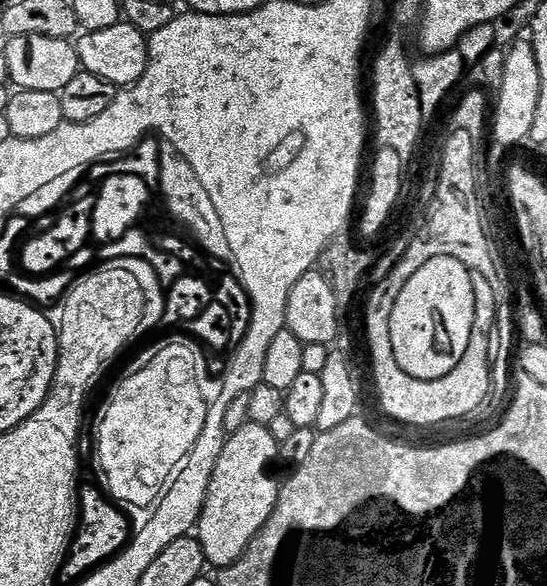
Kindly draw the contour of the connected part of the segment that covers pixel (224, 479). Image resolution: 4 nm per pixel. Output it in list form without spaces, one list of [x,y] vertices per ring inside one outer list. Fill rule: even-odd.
[[[248,422],[228,437],[217,468],[209,480],[203,511],[199,517],[197,537],[208,563],[212,567],[226,568],[242,556],[249,540],[261,532],[279,500],[280,483],[267,475],[271,461],[279,458],[279,445],[266,426]]]

